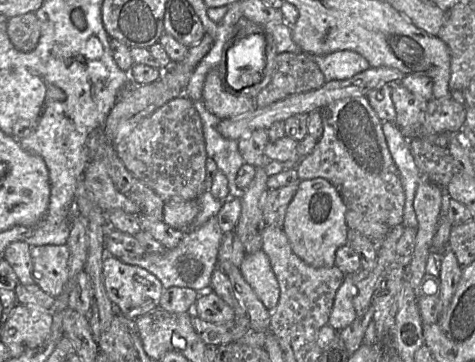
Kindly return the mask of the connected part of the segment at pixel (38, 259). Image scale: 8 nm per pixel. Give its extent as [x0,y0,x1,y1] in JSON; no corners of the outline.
[31,245,69,298]

